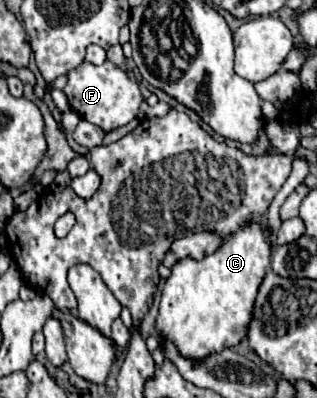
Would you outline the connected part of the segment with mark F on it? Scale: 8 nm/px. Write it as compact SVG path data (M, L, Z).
M106 60L102 66L94 66L90 62L82 62L78 68L68 72L68 84L64 88L70 106L88 122L100 126L104 132L112 132L120 126L126 126L130 120L138 116L138 106L142 102L140 88L128 74Z

